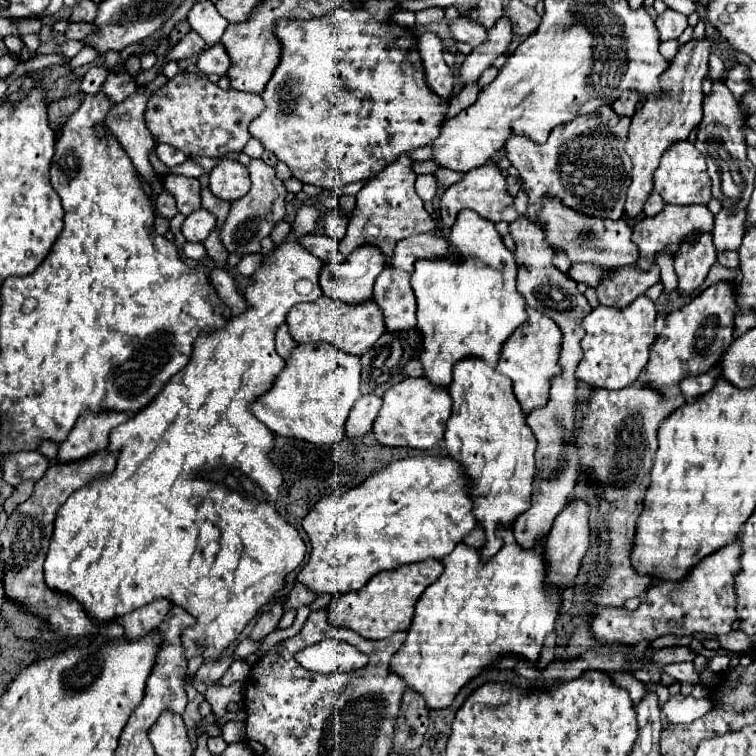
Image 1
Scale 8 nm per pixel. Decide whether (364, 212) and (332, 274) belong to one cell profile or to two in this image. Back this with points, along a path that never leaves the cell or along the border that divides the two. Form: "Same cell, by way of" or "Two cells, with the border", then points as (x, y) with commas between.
Two cells, with the border (347, 256), (356, 248), (360, 248), (361, 245), (371, 244), (376, 248), (381, 248), (382, 256), (386, 257), (387, 265)

